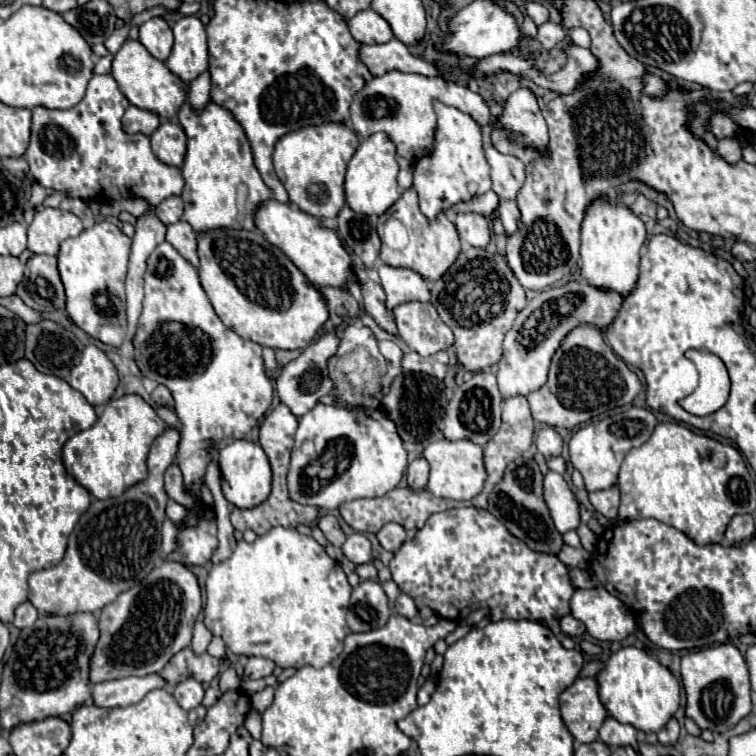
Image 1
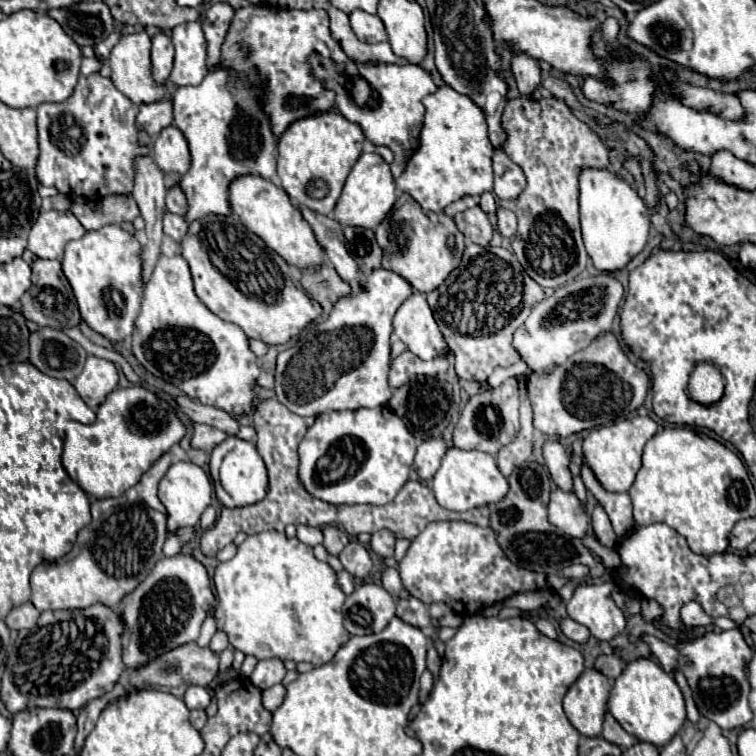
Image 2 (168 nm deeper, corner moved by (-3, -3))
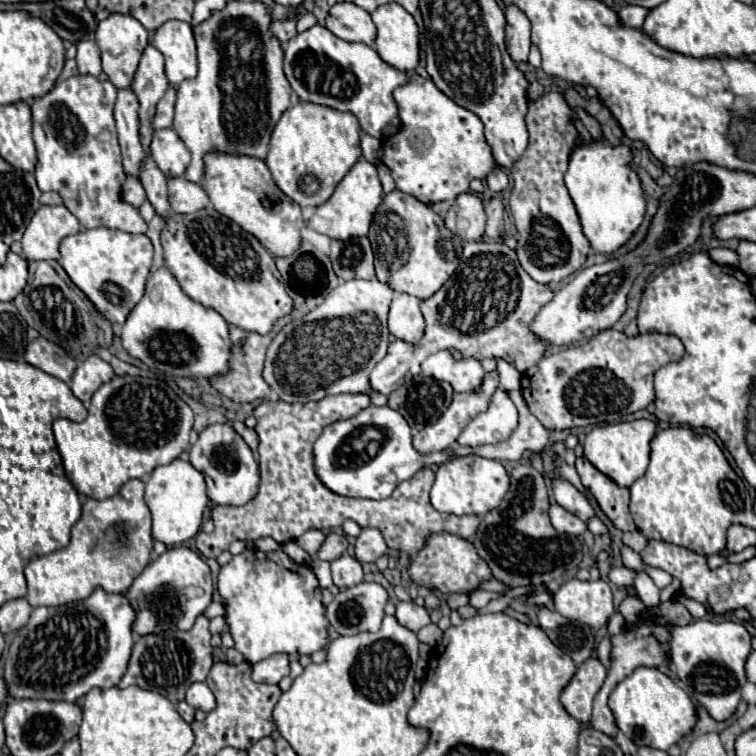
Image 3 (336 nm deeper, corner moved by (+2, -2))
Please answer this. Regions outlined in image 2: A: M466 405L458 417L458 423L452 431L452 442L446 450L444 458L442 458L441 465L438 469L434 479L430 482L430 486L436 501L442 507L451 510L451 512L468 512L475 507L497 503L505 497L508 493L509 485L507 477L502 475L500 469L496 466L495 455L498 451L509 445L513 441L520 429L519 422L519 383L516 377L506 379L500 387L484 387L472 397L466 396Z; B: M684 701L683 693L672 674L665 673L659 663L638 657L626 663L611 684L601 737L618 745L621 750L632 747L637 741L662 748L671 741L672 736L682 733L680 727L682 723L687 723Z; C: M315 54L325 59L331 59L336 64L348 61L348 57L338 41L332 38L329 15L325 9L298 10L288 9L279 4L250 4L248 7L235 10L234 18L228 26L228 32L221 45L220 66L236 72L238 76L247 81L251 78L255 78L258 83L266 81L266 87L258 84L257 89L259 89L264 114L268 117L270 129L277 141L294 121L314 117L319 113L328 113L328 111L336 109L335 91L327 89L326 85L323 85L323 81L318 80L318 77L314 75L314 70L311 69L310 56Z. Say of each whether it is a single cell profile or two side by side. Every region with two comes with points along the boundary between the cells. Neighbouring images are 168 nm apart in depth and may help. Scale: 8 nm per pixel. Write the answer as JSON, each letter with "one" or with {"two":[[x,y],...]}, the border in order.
{"A":{"two":[[451,445],[464,449],[477,448],[494,456]]},"B":{"two":[[607,712],[622,727],[638,740]]},"C":"one"}

